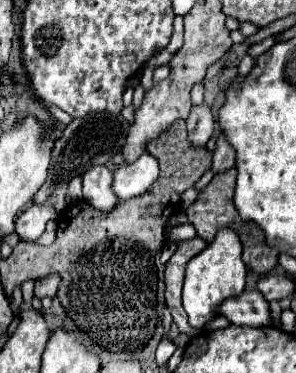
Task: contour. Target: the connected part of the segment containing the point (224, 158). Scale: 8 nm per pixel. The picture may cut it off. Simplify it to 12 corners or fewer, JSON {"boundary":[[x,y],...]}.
{"boundary":[[226,138],[216,140],[212,172],[234,168],[234,150]]}

